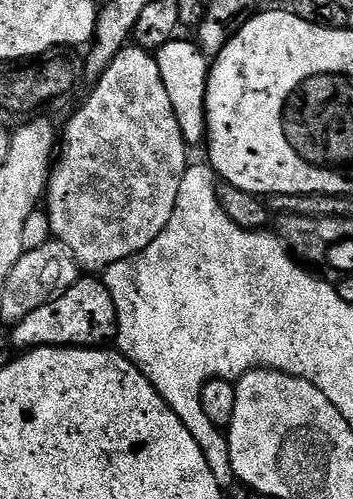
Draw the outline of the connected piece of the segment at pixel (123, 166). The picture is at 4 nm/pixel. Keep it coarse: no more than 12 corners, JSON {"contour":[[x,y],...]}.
{"contour":[[152,52],[62,128],[45,196],[87,273],[141,253],[189,166]]}

